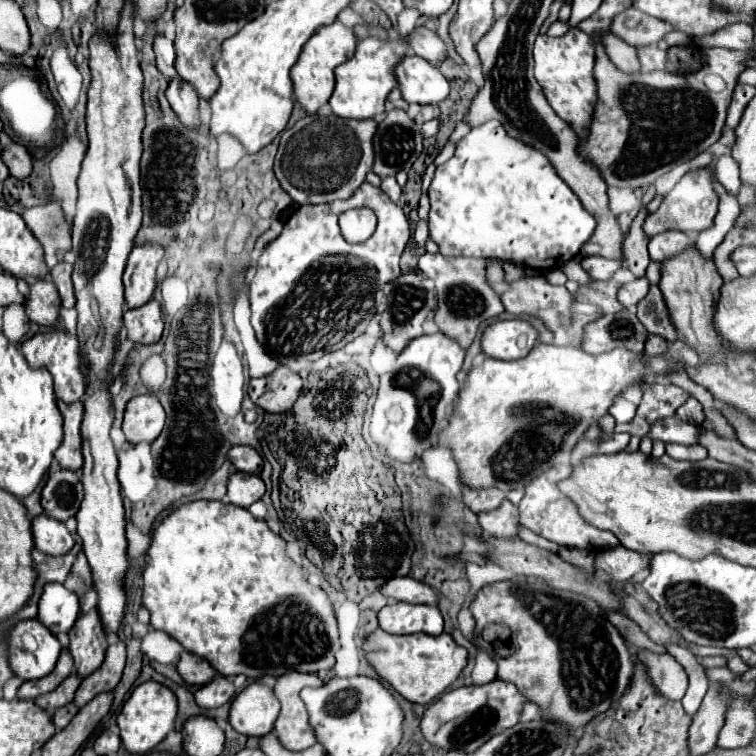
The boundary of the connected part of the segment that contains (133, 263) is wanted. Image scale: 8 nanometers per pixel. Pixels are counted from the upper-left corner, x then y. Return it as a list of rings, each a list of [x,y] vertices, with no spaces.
[[[142,245],[132,249],[124,271],[128,309],[142,307],[152,299],[156,287],[156,267],[162,259],[164,249],[160,249],[158,245]]]

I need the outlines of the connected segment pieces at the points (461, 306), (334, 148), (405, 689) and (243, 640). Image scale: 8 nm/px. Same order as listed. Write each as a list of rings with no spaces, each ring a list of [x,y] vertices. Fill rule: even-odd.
[[[424,253],[418,261],[418,269],[436,283],[438,311],[434,319],[440,331],[452,339],[458,339],[464,349],[470,347],[484,319],[488,319],[490,315],[500,315],[504,311],[498,293],[486,281],[486,261],[482,259],[446,261],[440,253]]]
[[[308,115],[294,127],[282,131],[274,161],[276,179],[298,205],[348,199],[364,183],[366,173],[372,169],[374,133],[374,119],[354,121],[336,115]]]
[[[376,629],[366,637],[366,659],[372,669],[390,683],[394,691],[398,691],[404,699],[420,705],[430,705],[438,699],[452,681],[458,679],[460,671],[466,667],[466,649],[456,645],[448,633],[438,637],[434,635],[388,635],[382,629]]]
[[[192,501],[182,505],[180,509],[176,509],[174,513],[170,513],[154,531],[152,535],[152,545],[148,549],[148,563],[144,567],[142,579],[144,579],[144,595],[142,595],[142,605],[150,611],[152,619],[150,625],[154,629],[166,631],[170,637],[174,637],[178,643],[184,645],[186,651],[190,653],[198,653],[202,657],[206,657],[210,661],[210,665],[220,673],[220,675],[238,675],[244,673],[246,677],[258,679],[262,675],[272,675],[278,677],[282,673],[288,671],[304,671],[304,673],[316,673],[320,669],[332,669],[334,667],[334,653],[340,649],[338,643],[338,627],[336,627],[336,619],[334,619],[334,611],[328,603],[326,593],[320,587],[312,587],[310,583],[304,579],[302,575],[302,567],[296,565],[284,551],[286,541],[272,533],[270,527],[266,525],[266,521],[262,519],[254,519],[250,515],[248,509],[238,507],[238,505],[228,505],[222,501]]]

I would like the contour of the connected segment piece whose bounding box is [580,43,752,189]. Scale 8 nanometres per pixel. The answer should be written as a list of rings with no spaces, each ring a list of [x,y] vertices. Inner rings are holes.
[[[598,43],[598,63],[596,63],[596,83],[598,101],[594,107],[594,119],[590,125],[590,135],[580,139],[580,151],[600,169],[602,179],[608,187],[648,187],[656,177],[674,169],[706,151],[720,139],[720,131],[726,121],[726,109],[730,105],[736,79],[742,71],[742,61],[750,59],[750,53],[730,51],[730,49],[708,49],[706,65],[696,73],[670,75],[670,73],[634,73],[626,75],[614,67],[614,63],[604,53]]]

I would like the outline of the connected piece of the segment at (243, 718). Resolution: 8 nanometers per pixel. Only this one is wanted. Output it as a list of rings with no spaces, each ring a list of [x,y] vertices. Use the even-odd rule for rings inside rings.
[[[252,683],[242,689],[230,703],[230,725],[234,731],[246,737],[262,737],[274,729],[274,721],[280,713],[278,699],[272,689],[262,683]]]

